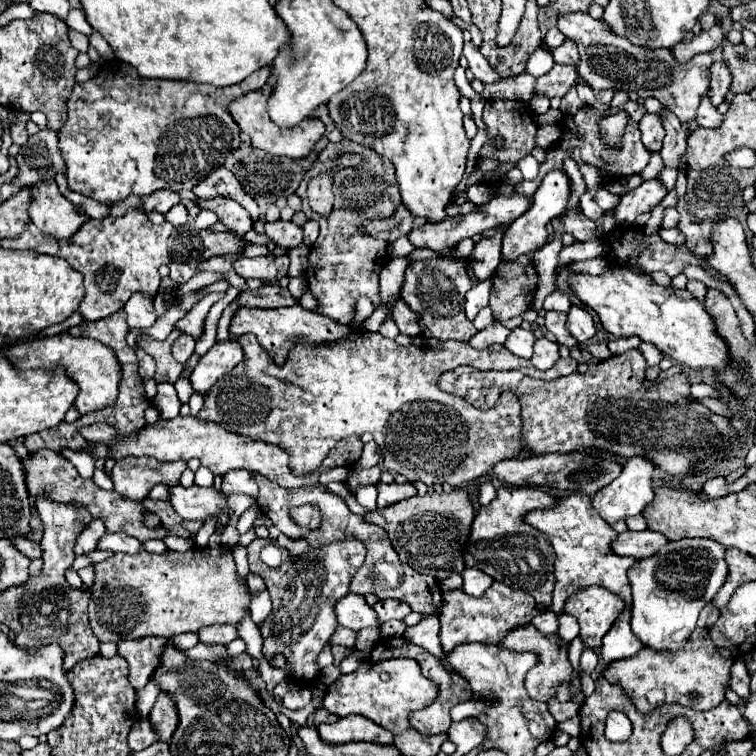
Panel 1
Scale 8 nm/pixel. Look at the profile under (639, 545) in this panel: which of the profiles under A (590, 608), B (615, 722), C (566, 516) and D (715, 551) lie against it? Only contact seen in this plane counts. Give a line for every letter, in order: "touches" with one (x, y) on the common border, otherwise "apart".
A: apart
B: apart
C: touches (619, 555)
D: touches (653, 553)

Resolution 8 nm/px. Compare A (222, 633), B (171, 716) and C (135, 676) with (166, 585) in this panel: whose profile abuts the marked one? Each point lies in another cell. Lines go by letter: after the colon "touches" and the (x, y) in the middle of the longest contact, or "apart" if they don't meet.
A: touches (216, 624)
B: apart
C: touches (144, 637)

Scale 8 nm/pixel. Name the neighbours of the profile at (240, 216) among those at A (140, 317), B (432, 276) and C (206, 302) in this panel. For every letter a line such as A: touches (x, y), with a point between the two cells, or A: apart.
A: apart
B: apart
C: apart

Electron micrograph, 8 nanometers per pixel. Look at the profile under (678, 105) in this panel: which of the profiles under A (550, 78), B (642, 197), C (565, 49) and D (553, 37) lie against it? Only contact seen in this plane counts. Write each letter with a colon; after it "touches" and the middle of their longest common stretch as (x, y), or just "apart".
A: touches (577, 72)
B: apart
C: touches (577, 48)
D: touches (560, 31)

